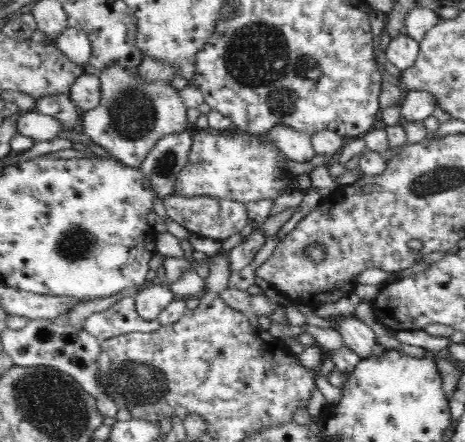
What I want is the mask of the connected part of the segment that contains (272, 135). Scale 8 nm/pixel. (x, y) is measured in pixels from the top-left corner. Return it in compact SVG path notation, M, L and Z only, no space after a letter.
M276 123L268 132L266 138L271 140L294 162L308 162L315 155L311 136L308 132L296 129L282 123Z

